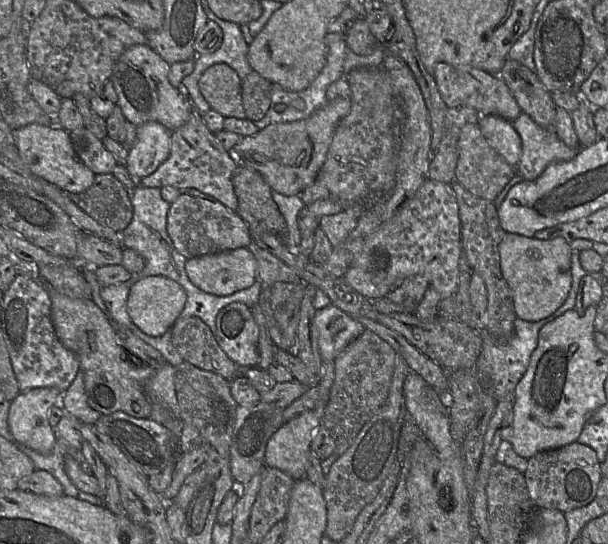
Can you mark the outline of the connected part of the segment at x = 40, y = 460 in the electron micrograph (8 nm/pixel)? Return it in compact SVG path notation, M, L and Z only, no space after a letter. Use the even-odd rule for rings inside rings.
M57 443L48 454L42 454L22 444L17 444L17 446L19 450L30 458L35 470L45 470L59 481L59 483L63 486L65 496L71 496L95 505L102 504L102 500L99 496L85 493L79 490L71 482L64 469L64 458L67 454L65 453L65 449L63 451Z

